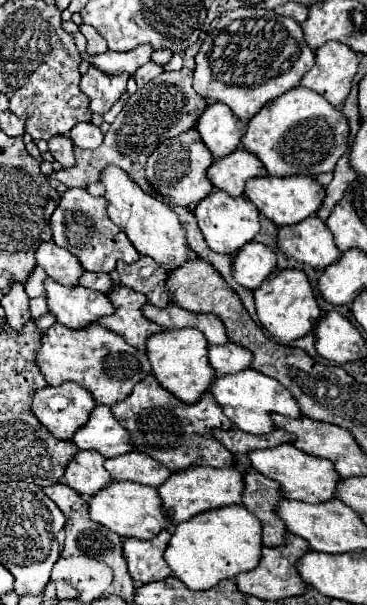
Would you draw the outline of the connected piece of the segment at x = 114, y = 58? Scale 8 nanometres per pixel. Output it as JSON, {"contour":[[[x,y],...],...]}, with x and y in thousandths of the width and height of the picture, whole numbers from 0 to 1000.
{"contour":[[[376,76],[354,86],[311,86],[294,83],[267,93],[240,93],[240,102],[278,116],[283,122],[365,122],[381,109],[392,109],[409,99],[414,76]]]}

